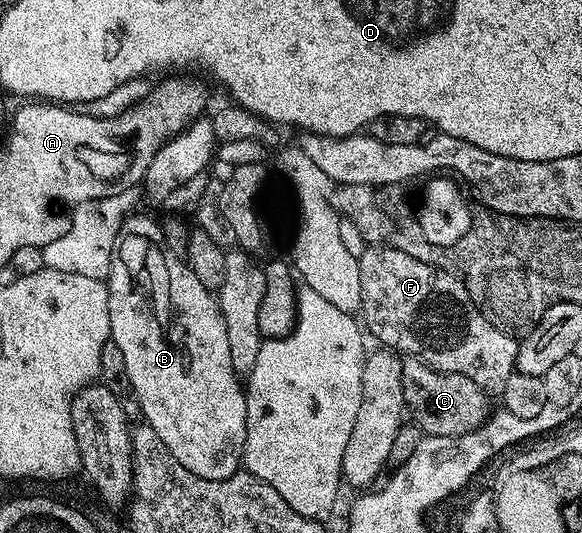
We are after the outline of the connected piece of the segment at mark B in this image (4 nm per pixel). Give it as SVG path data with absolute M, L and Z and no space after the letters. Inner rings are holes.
M129 215L122 222L119 231L111 242L111 261L106 278L108 287L108 306L110 307L111 341L118 343L118 351L126 359L126 375L130 375L132 395L140 405L140 417L150 427L154 427L154 435L162 439L162 443L186 467L186 471L194 471L202 479L230 479L235 473L241 472L246 443L246 389L241 378L234 371L234 363L230 363L230 343L226 340L226 323L220 314L217 298L202 283L198 283L198 275L183 257L176 257L164 244L164 227L159 220L152 217L135 217Z

